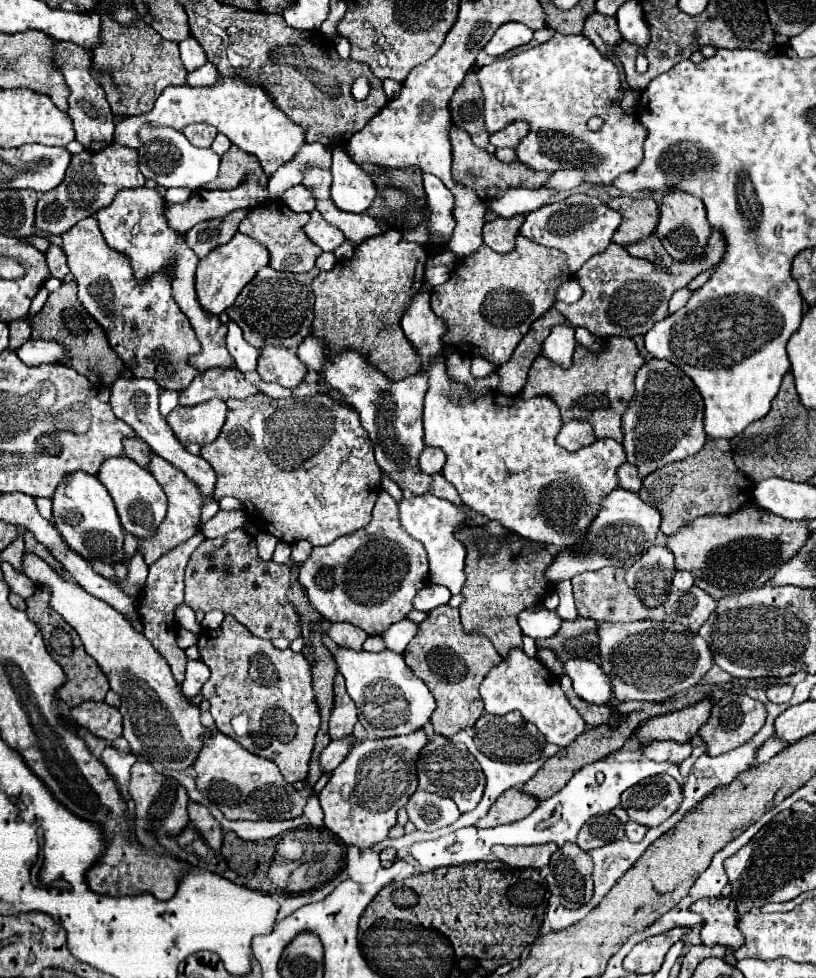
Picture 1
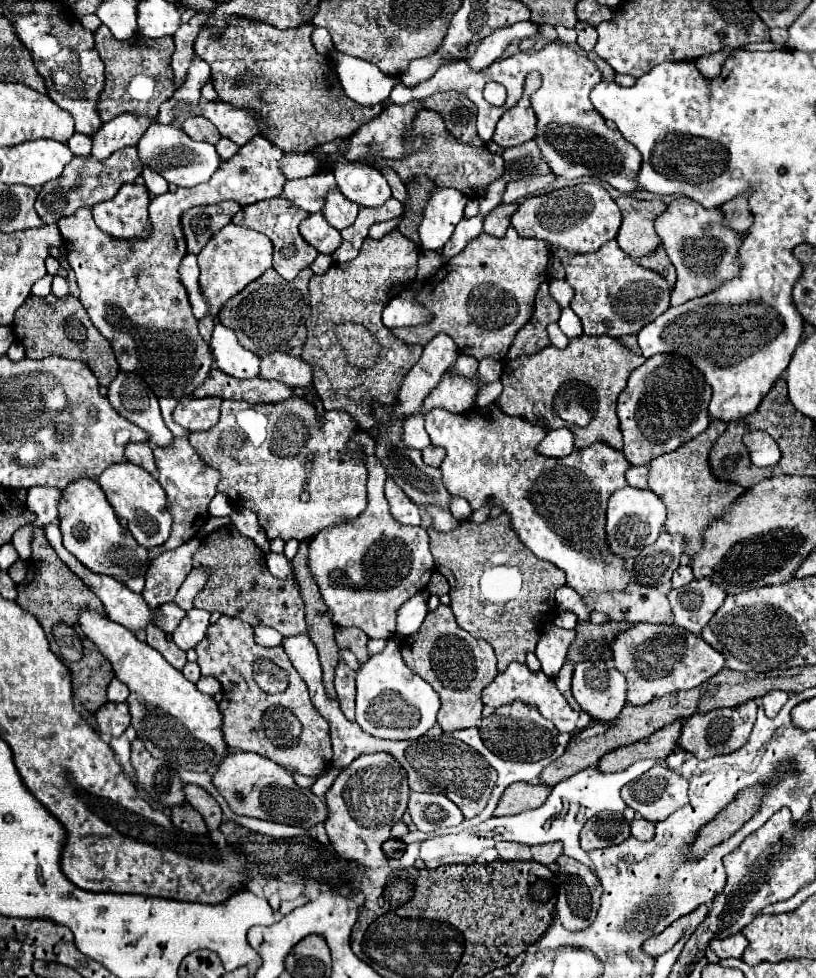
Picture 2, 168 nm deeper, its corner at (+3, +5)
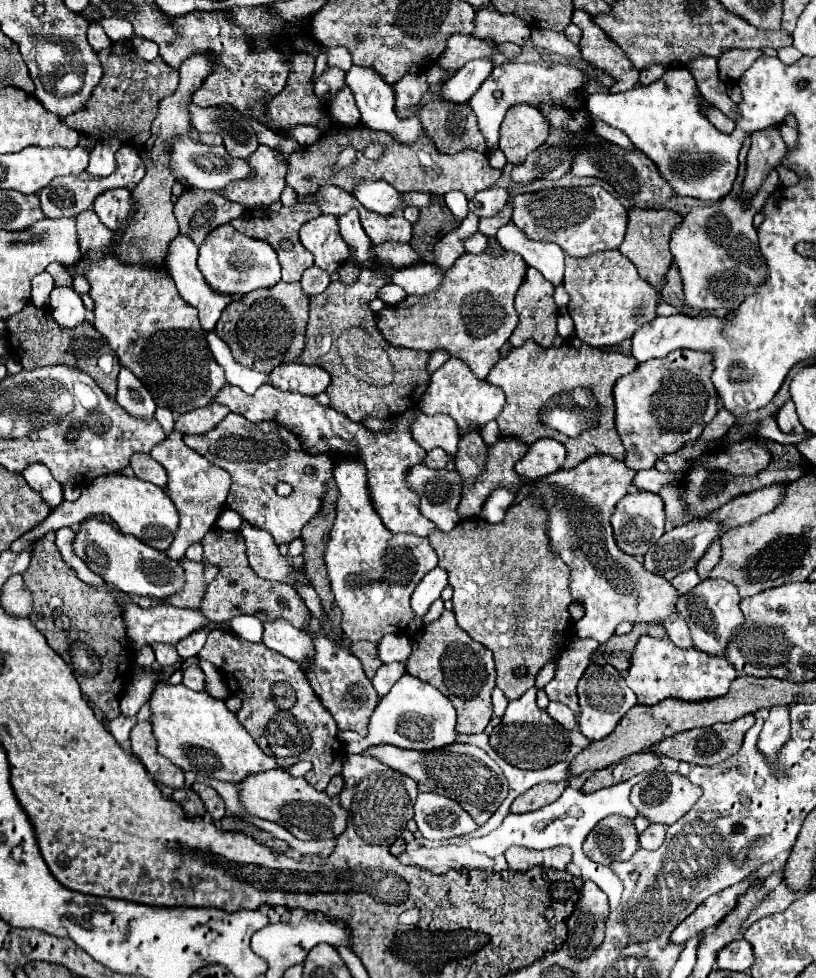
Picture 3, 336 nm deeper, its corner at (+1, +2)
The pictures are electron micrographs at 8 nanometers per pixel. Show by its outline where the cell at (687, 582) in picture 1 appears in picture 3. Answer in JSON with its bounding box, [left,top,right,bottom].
[671,570,701,594]

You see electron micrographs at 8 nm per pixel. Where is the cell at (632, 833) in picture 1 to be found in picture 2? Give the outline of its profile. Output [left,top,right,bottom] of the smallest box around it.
[631,817,655,841]

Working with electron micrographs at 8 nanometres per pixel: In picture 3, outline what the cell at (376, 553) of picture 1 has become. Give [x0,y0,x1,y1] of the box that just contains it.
[325,456,437,642]

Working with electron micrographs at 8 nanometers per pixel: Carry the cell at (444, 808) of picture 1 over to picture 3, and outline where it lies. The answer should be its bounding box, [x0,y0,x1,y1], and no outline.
[415,794,477,840]

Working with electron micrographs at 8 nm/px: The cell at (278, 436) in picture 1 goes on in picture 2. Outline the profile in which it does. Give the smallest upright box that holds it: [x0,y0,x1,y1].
[189,397,367,541]

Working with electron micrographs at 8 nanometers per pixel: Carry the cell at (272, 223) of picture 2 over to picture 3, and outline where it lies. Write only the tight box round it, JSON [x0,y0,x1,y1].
[231,202,321,282]

